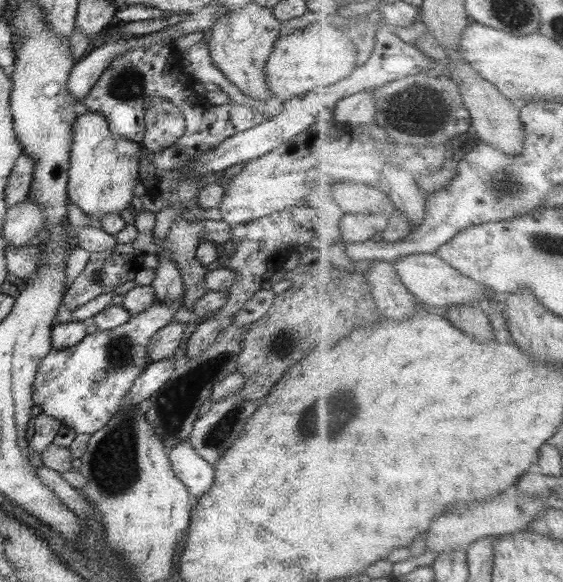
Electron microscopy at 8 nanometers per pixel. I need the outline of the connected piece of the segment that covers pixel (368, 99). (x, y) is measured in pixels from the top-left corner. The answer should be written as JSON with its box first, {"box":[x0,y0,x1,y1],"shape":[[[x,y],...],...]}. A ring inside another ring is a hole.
{"box":[335,91,378,126],"shape":[[[372,91],[350,95],[344,101],[340,101],[335,111],[335,121],[350,126],[362,126],[362,123],[374,121],[378,107],[376,96]]]}

